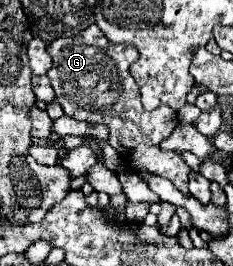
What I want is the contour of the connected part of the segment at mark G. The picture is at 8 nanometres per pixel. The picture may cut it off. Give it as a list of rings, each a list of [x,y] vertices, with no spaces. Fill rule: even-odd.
[[[93,24],[79,36],[49,42],[49,54],[53,58],[53,68],[47,76],[57,94],[55,100],[63,106],[65,114],[89,124],[105,124],[109,128],[107,142],[133,170],[163,176],[171,180],[177,190],[189,196],[187,176],[191,170],[183,156],[159,148],[161,140],[165,140],[179,124],[179,116],[169,106],[161,106],[153,112],[143,110],[139,88],[129,74],[129,66],[139,58],[135,46],[109,42]]]

